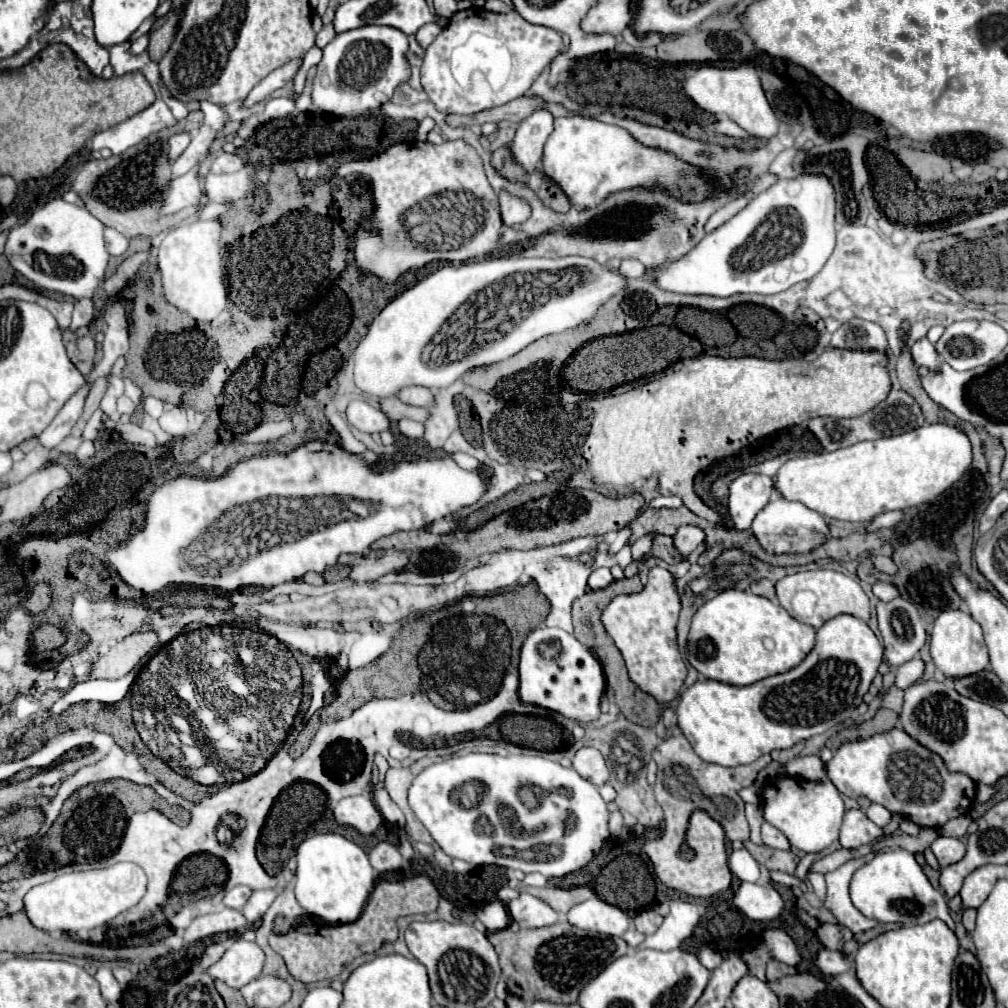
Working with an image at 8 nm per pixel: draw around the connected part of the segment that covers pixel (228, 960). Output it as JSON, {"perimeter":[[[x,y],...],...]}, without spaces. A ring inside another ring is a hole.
{"perimeter":[[[239,937],[225,951],[225,955],[207,969],[207,973],[233,989],[241,989],[251,979],[255,979],[255,975],[261,975],[263,963],[265,963],[263,951],[255,943]]]}

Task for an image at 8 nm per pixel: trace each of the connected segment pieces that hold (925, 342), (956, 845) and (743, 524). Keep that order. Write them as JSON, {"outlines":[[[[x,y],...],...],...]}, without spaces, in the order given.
{"outlines":[[[[919,339],[917,343],[911,345],[911,355],[915,359],[917,365],[927,367],[929,371],[937,371],[939,369],[939,353],[935,351],[935,345],[929,339]]],[[[945,835],[937,837],[937,839],[931,843],[931,849],[933,849],[933,853],[935,853],[941,869],[947,867],[947,865],[953,865],[953,863],[957,863],[957,861],[961,861],[963,855],[965,855],[965,845],[963,845],[959,839],[955,839],[955,837],[945,837]]],[[[743,473],[729,487],[729,515],[739,531],[749,529],[757,511],[761,511],[775,493],[775,481],[767,475]]]]}

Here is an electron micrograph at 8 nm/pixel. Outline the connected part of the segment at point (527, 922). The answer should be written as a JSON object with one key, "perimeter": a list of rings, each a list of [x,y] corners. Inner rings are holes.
{"perimeter":[[[519,893],[517,899],[511,899],[507,903],[507,913],[521,929],[547,927],[547,925],[559,921],[557,911],[553,911],[547,903],[543,903],[541,899],[533,897],[529,893]]]}

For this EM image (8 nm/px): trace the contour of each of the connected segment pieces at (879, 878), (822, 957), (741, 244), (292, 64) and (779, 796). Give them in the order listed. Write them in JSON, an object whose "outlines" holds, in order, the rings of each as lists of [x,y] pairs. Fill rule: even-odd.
{"outlines":[[[[889,849],[877,853],[869,863],[861,865],[849,883],[849,895],[865,917],[879,923],[901,923],[901,925],[921,925],[933,919],[945,921],[951,929],[955,927],[949,915],[947,901],[941,891],[933,889],[923,869],[915,861],[913,853],[905,849]]],[[[819,949],[815,959],[813,959],[813,965],[823,973],[823,975],[841,975],[849,969],[847,965],[847,959],[841,957],[839,951],[827,951],[827,949]]],[[[803,173],[793,179],[779,179],[773,187],[759,193],[733,219],[707,233],[705,239],[679,261],[667,263],[657,271],[647,271],[661,289],[685,295],[731,297],[735,293],[773,295],[789,289],[795,283],[815,277],[835,247],[835,189],[827,175]]],[[[303,57],[293,59],[293,61],[289,61],[287,65],[275,69],[267,79],[263,79],[263,81],[249,93],[249,97],[243,101],[243,105],[245,105],[245,107],[251,107],[251,105],[263,101],[269,93],[285,87],[285,85],[293,79],[293,75],[301,69],[301,65],[303,65]]],[[[775,777],[765,783],[763,799],[761,799],[765,819],[775,825],[795,847],[803,853],[821,853],[827,851],[833,841],[839,837],[841,819],[845,815],[845,805],[841,793],[831,781],[805,781],[797,777]]]]}

